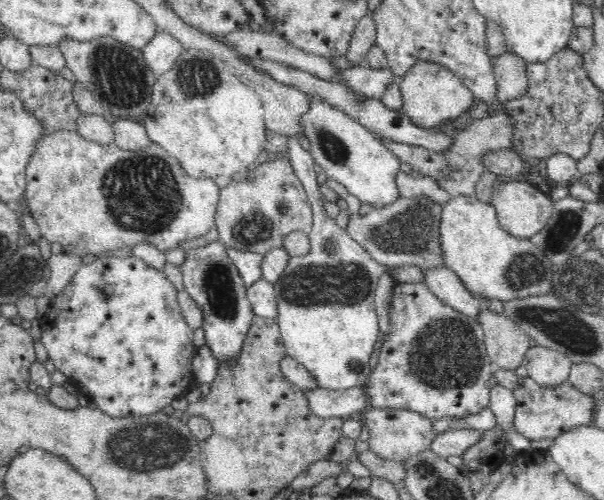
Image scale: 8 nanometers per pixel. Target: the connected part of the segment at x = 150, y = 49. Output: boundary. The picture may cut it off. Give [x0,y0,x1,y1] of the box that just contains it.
[141,31,184,75]

